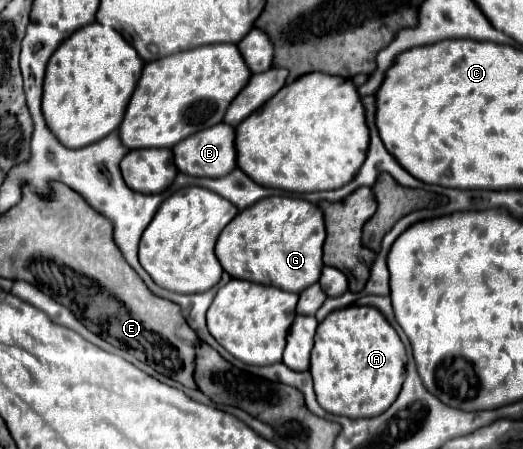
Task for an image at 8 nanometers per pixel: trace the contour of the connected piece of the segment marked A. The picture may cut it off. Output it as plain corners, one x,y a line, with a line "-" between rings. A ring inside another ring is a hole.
351,305
329,313
317,327
311,375
319,405
335,415
377,417
397,399
405,375
405,347
397,331
375,307

